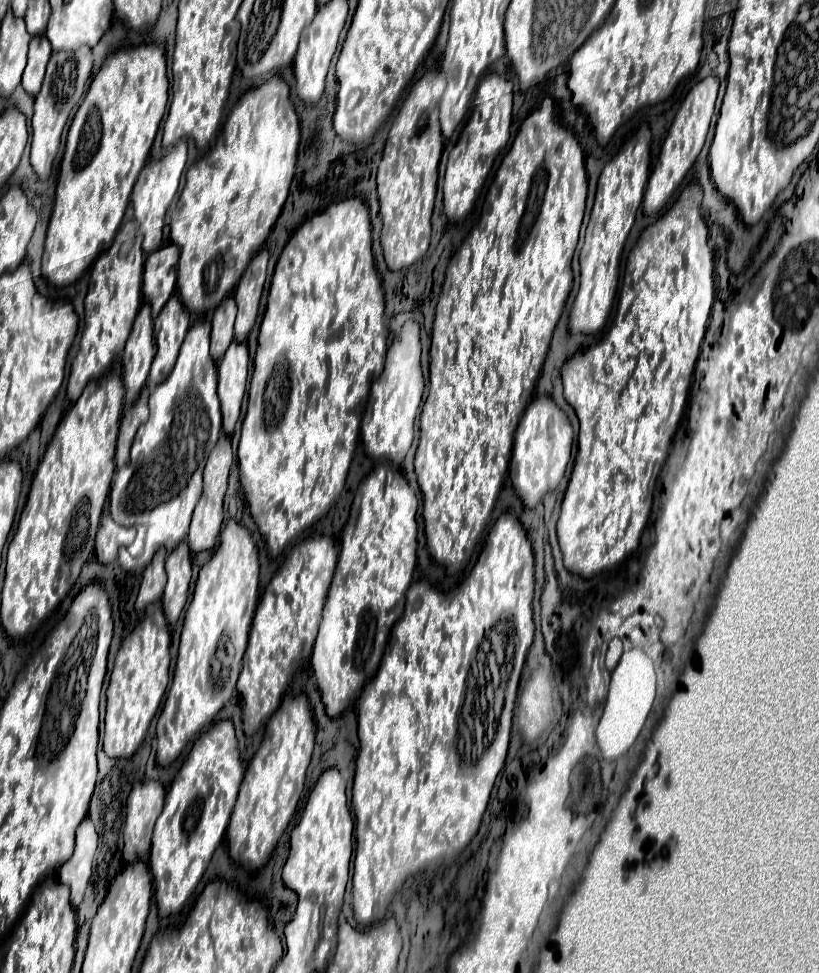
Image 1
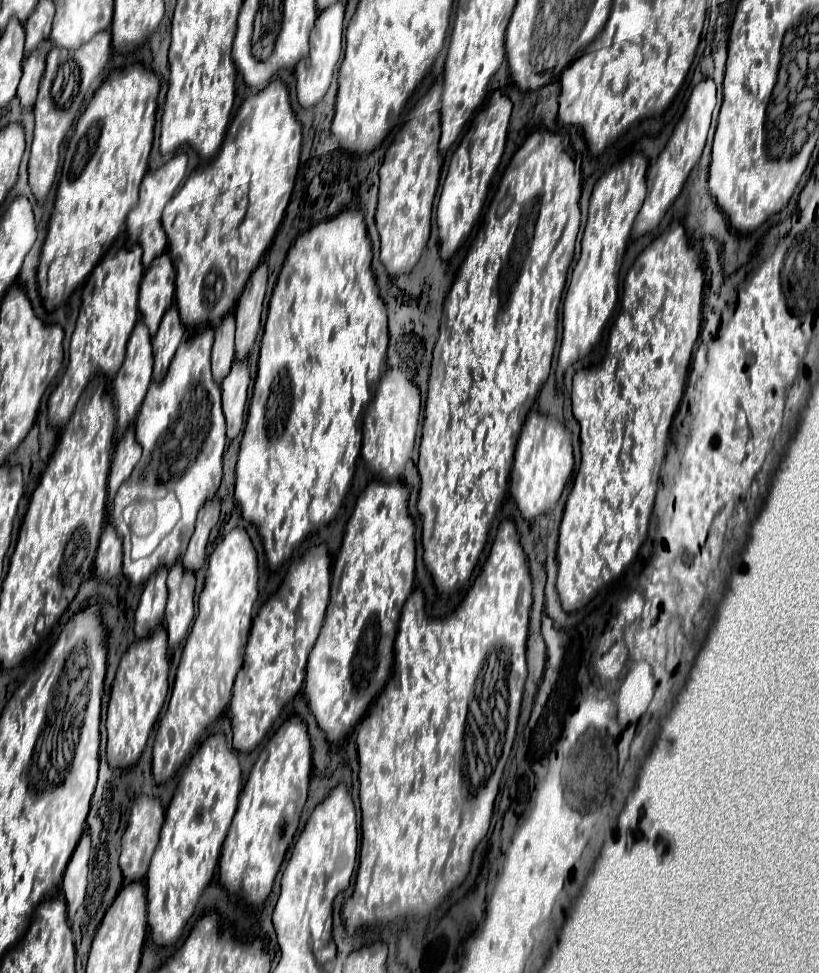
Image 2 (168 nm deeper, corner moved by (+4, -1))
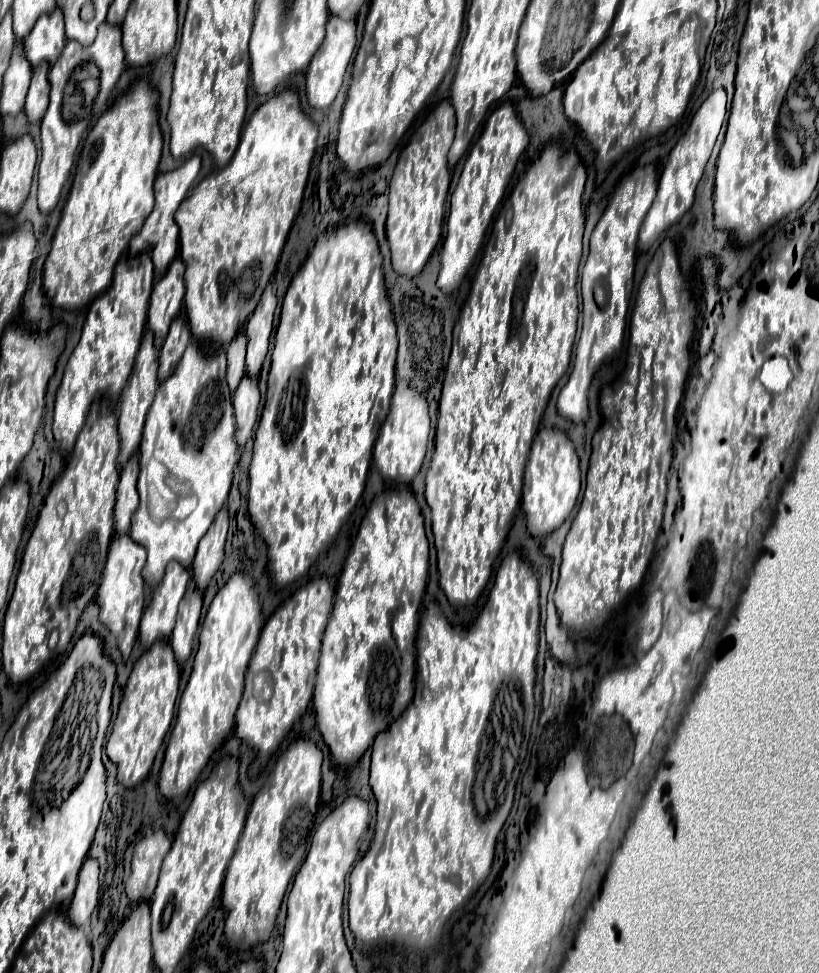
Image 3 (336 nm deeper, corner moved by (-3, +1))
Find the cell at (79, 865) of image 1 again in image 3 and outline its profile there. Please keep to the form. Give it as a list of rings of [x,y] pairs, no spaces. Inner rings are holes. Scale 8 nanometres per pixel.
[[[86,858],[78,876],[78,886],[70,904],[70,920],[78,928],[84,926],[90,920],[92,910],[98,904],[98,860],[96,858]]]

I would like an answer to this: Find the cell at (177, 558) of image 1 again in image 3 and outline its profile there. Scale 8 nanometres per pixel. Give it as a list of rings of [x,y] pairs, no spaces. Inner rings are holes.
[[[190,580],[178,608],[174,632],[170,636],[170,646],[180,664],[186,662],[188,656],[192,654],[192,644],[194,644],[194,634],[198,630],[200,614],[202,614],[202,594],[198,592],[196,584]]]

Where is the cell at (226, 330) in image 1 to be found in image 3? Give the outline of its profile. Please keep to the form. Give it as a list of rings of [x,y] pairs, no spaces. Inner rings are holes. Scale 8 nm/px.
[[[240,332],[232,342],[230,342],[230,346],[228,346],[228,350],[226,350],[226,356],[228,356],[228,374],[226,374],[226,378],[228,378],[228,386],[230,386],[230,390],[234,392],[236,390],[236,386],[238,386],[238,382],[240,382],[240,378],[244,376],[244,358],[246,358],[246,334],[244,332]]]

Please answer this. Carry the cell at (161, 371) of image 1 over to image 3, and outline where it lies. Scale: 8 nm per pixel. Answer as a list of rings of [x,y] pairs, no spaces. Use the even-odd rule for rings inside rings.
[[[178,316],[172,326],[170,326],[170,332],[164,340],[164,346],[160,350],[160,370],[158,370],[158,380],[166,380],[174,368],[178,366],[182,354],[184,354],[184,348],[190,340],[190,328],[186,324],[186,320],[182,316]]]

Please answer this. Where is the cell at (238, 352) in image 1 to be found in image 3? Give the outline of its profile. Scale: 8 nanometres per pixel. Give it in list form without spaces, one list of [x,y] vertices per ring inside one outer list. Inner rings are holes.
[[[246,376],[240,380],[236,394],[234,394],[234,416],[236,416],[236,442],[244,448],[246,440],[250,438],[260,406],[260,392],[254,378]]]

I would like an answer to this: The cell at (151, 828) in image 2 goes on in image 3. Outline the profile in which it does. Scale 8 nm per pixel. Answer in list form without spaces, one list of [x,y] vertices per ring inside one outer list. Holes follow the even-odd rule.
[[[162,828],[154,830],[140,842],[136,842],[134,856],[132,856],[132,874],[126,882],[126,894],[132,904],[146,902],[152,898],[156,888],[160,864],[168,854],[172,840],[166,836]]]

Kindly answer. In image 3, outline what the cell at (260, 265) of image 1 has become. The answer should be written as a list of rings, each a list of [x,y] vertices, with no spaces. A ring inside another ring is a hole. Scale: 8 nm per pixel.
[[[268,282],[260,304],[252,312],[252,316],[246,322],[246,336],[248,336],[248,354],[246,354],[246,372],[248,376],[258,376],[262,362],[268,354],[270,334],[272,334],[272,322],[274,322],[274,310],[276,310],[276,294],[272,288],[272,282]]]

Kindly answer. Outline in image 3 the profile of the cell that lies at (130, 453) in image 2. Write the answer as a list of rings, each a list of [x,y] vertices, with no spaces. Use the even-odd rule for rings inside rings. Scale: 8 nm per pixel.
[[[132,456],[126,466],[122,468],[118,490],[116,490],[116,508],[114,508],[114,522],[116,532],[124,534],[130,530],[130,518],[134,510],[138,508],[138,492],[136,492],[136,480],[138,480],[138,456]]]

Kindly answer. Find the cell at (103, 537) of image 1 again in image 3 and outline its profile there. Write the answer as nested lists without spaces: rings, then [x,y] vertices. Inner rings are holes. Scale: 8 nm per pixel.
[[[118,534],[112,538],[108,560],[102,572],[102,582],[96,594],[96,602],[100,604],[100,622],[116,636],[118,648],[124,656],[124,660],[130,656],[138,624],[144,610],[144,582],[140,576],[140,570],[144,566],[146,552],[140,544],[136,544],[128,534]]]

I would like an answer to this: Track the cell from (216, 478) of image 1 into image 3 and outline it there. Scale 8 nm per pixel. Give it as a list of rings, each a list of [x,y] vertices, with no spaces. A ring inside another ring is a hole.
[[[222,508],[216,514],[210,530],[200,540],[198,552],[196,552],[196,558],[192,564],[192,578],[200,592],[206,590],[208,582],[212,580],[214,572],[220,568],[220,564],[224,560],[226,534],[228,534],[228,510]]]

